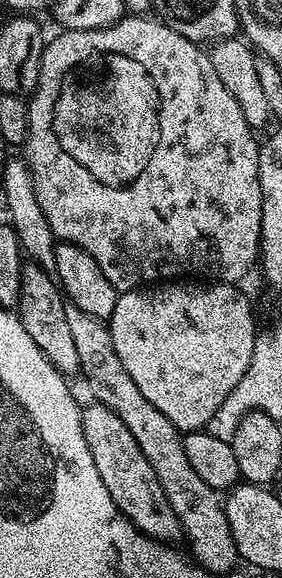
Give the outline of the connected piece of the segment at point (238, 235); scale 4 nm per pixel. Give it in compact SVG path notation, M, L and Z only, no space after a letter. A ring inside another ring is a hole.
M125 16L120 18L113 26L98 28L97 30L64 30L56 39L49 41L41 52L40 71L37 84L32 90L28 103L28 119L30 128L28 138L22 147L22 157L27 162L32 179L34 180L34 196L42 208L42 216L46 216L46 224L54 232L57 240L69 242L82 252L90 252L94 256L98 268L102 268L102 276L114 284L118 292L135 290L145 284L156 284L161 280L203 280L205 283L226 282L239 283L239 278L248 274L248 269L258 262L260 253L260 229L262 228L262 188L258 180L258 156L260 147L258 138L255 138L254 127L246 124L246 116L242 116L242 108L238 108L238 100L226 92L222 80L218 80L214 72L214 64L207 53L204 54L199 45L191 42L186 36L174 32L164 22L152 16ZM96 50L120 50L121 54L129 54L131 58L147 63L152 67L152 78L156 78L156 86L160 86L160 98L164 98L164 114L160 114L160 130L164 130L164 138L160 138L160 146L156 146L156 154L152 154L152 166L140 174L140 182L136 186L124 186L124 190L112 190L112 186L84 186L84 166L80 166L80 122L60 122L64 114L76 114L76 110L60 110L60 82L72 74L72 66L80 66L84 62L84 54L96 54Z

